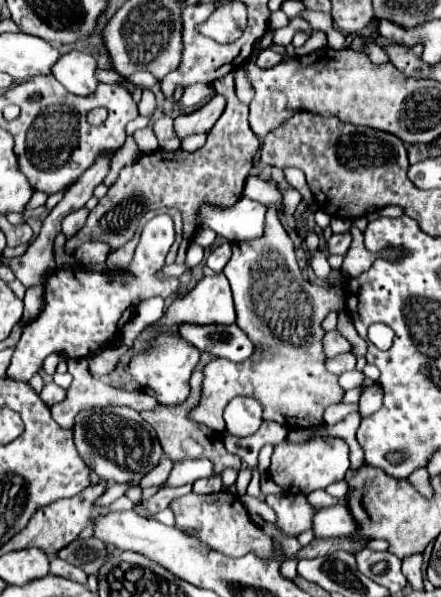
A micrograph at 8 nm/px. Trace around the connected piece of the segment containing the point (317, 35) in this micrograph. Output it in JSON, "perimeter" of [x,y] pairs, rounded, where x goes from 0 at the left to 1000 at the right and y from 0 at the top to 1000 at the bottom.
{"perimeter":[[[712,50],[701,67],[687,77],[669,82],[669,92],[673,95],[689,94],[739,79],[741,64],[737,55],[726,50]]]}

